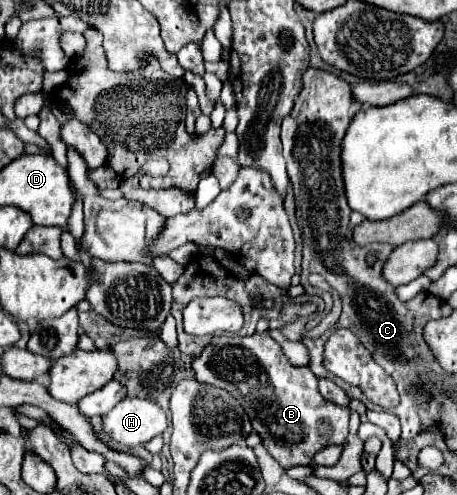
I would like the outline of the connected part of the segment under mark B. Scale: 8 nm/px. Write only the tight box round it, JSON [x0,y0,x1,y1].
[192,332,350,468]

